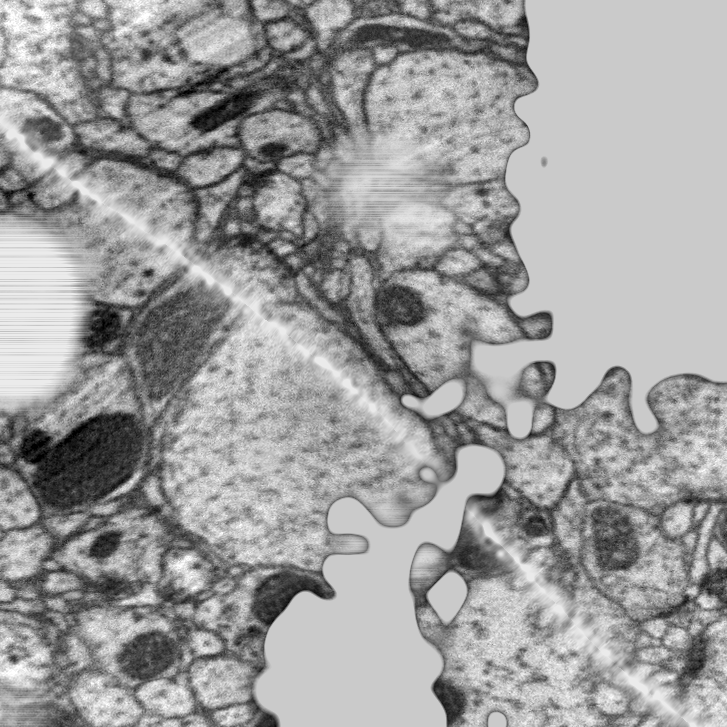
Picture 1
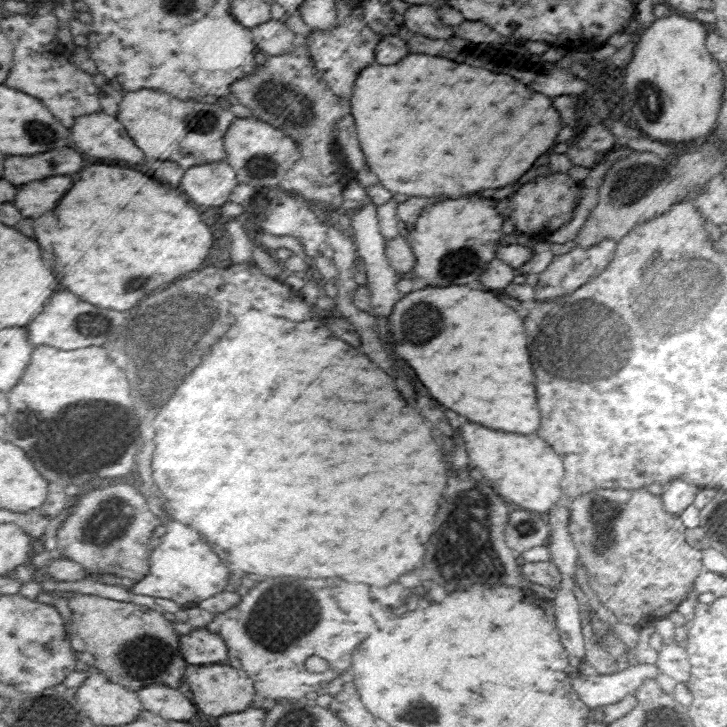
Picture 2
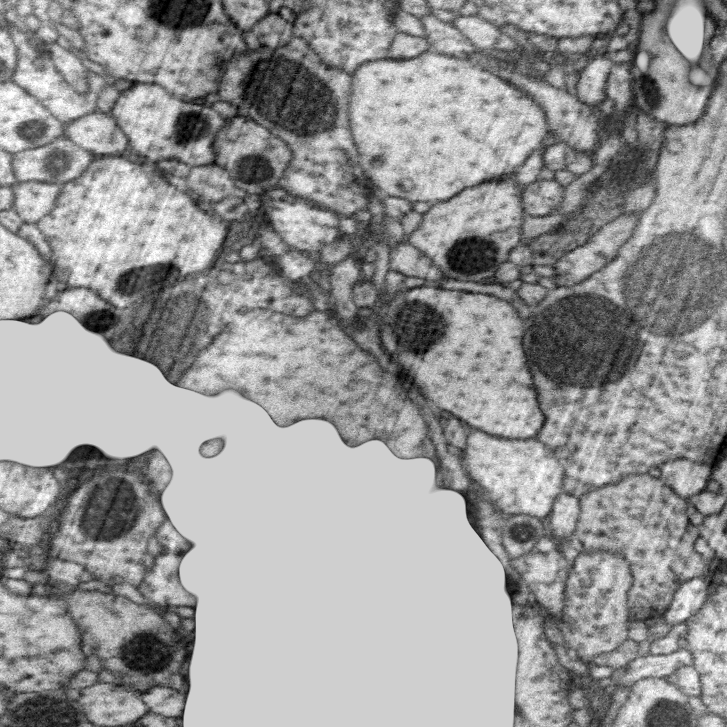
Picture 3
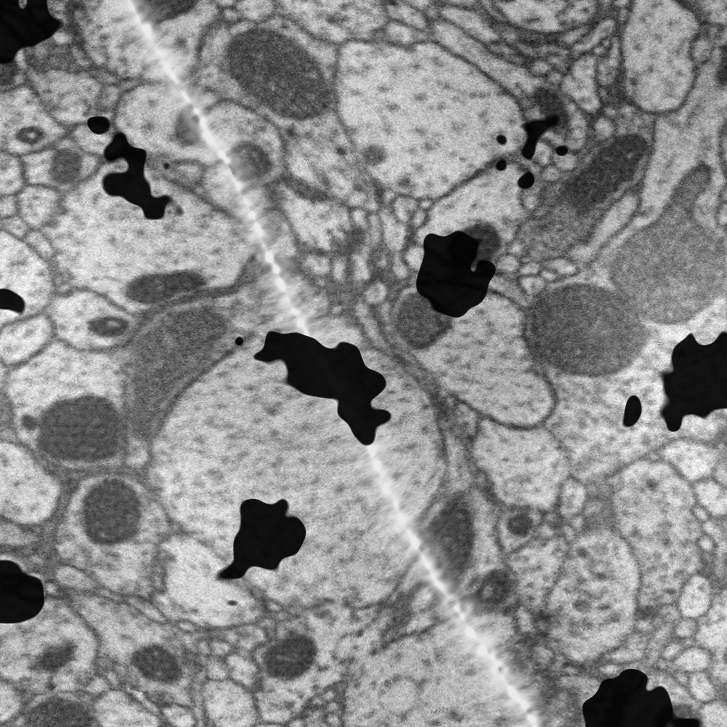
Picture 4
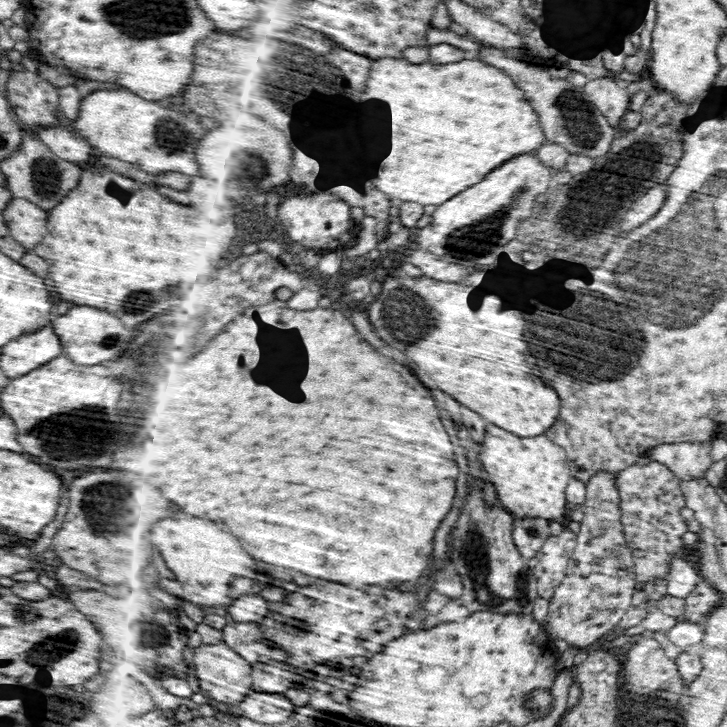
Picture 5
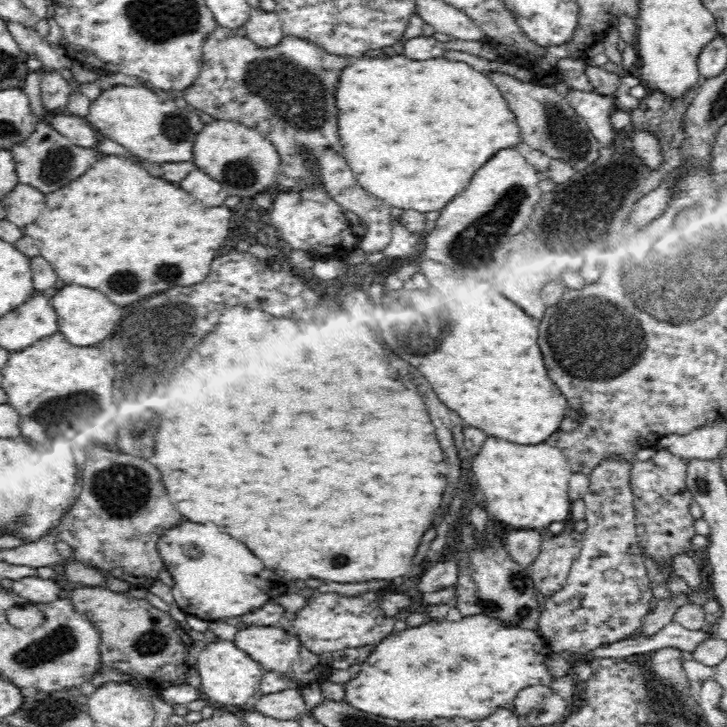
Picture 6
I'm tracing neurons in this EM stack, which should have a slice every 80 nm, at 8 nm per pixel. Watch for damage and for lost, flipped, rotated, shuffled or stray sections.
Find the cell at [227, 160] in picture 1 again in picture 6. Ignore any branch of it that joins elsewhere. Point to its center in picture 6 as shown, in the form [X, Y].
[209, 192]

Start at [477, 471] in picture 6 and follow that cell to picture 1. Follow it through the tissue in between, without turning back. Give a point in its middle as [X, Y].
[536, 466]

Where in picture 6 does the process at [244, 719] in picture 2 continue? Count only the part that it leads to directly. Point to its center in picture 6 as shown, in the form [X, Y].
[286, 706]

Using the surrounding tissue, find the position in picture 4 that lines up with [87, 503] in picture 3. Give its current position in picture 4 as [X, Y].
[88, 509]

